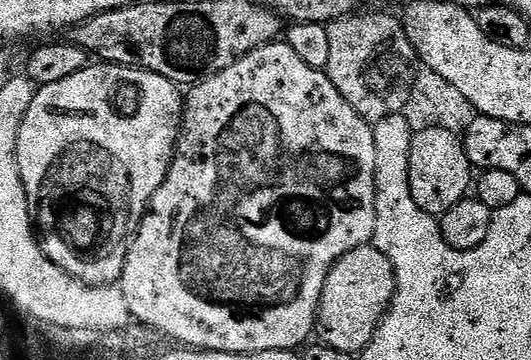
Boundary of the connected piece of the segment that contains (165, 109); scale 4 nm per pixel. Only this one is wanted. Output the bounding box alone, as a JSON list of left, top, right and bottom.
[17,62,185,286]

